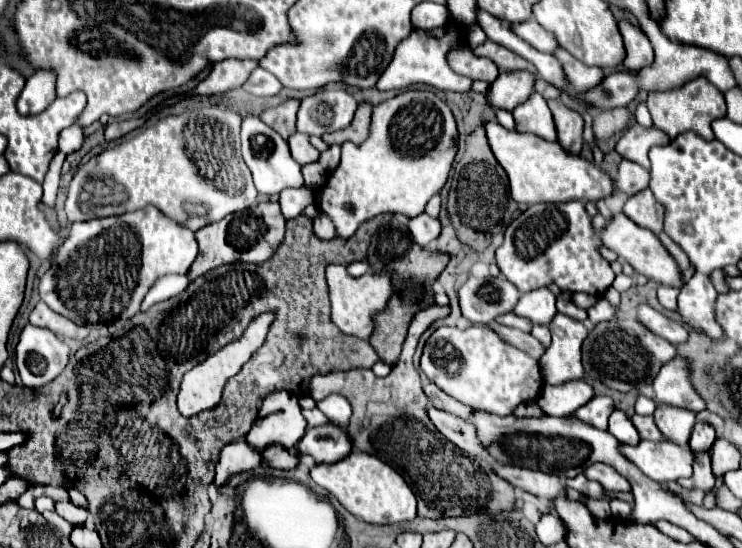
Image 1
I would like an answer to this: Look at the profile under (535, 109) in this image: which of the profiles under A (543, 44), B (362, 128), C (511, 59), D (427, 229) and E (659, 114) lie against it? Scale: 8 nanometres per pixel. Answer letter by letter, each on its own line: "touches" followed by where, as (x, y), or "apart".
A: apart
B: apart
C: apart
D: apart
E: apart

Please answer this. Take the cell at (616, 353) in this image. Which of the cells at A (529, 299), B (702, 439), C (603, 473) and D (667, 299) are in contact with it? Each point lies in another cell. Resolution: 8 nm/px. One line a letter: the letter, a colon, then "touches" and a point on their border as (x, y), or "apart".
A: apart
B: apart
C: apart
D: apart

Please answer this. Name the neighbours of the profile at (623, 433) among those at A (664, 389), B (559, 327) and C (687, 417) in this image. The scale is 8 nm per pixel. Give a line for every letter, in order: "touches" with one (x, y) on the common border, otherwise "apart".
A: apart
B: apart
C: apart

